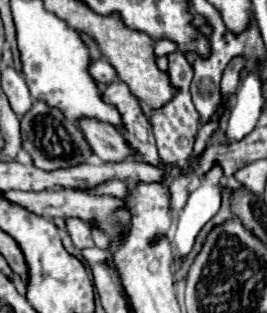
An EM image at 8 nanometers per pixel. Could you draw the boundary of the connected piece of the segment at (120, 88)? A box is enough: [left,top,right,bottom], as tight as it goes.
[104,80,158,164]

